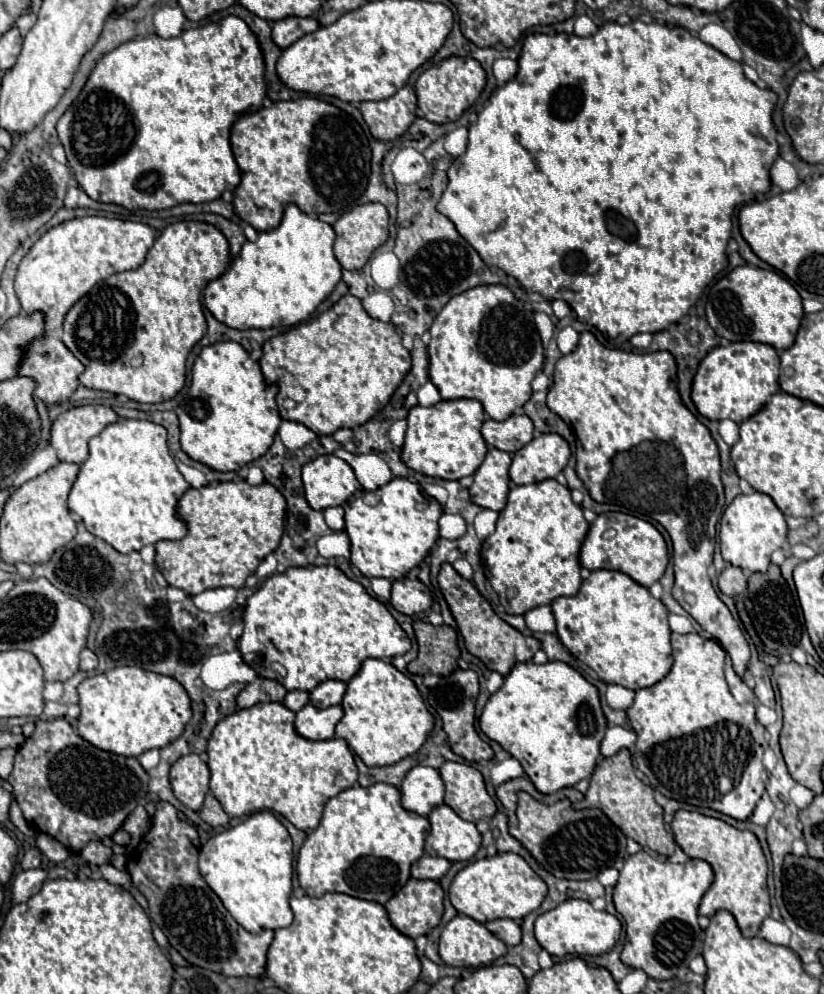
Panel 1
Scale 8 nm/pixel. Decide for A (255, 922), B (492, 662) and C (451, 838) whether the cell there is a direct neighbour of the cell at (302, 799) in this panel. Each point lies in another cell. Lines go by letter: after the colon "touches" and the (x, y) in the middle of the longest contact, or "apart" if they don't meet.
A: touches (263, 810)
B: apart
C: apart

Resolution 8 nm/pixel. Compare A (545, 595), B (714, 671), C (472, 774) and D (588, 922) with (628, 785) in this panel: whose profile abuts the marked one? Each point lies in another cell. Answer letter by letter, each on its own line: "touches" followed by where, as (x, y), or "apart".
A: apart
B: touches (633, 763)
C: apart
D: apart

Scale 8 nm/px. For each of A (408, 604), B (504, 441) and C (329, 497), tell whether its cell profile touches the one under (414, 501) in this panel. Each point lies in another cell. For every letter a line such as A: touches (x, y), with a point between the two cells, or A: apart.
A: touches (401, 578)
B: apart
C: touches (349, 498)

